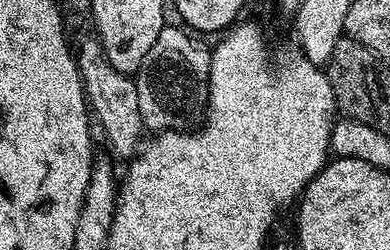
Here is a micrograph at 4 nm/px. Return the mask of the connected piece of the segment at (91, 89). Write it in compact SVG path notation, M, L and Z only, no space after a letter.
M96 38L77 45L76 59L78 73L82 75L82 85L86 91L86 103L93 119L102 127L104 135L110 139L110 148L123 162L129 162L138 155L140 141L143 139L144 125L140 114L140 98L136 98L136 86L127 73L116 70L102 49L102 43Z

